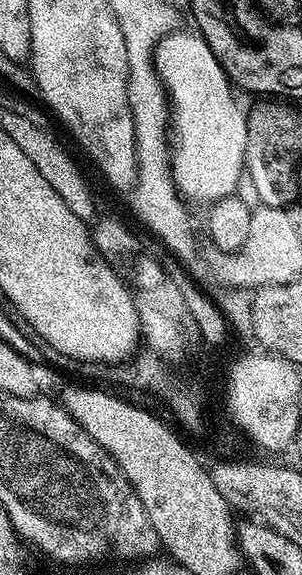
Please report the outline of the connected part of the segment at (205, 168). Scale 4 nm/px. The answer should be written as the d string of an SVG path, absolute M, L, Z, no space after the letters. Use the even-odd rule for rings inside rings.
M170 31L153 49L153 70L161 80L169 98L171 120L167 134L171 148L169 168L173 171L173 182L186 202L193 205L213 206L216 201L232 197L238 192L245 173L245 152L247 151L247 119L251 108L250 94L241 89L223 71L215 51L196 31L181 33Z

